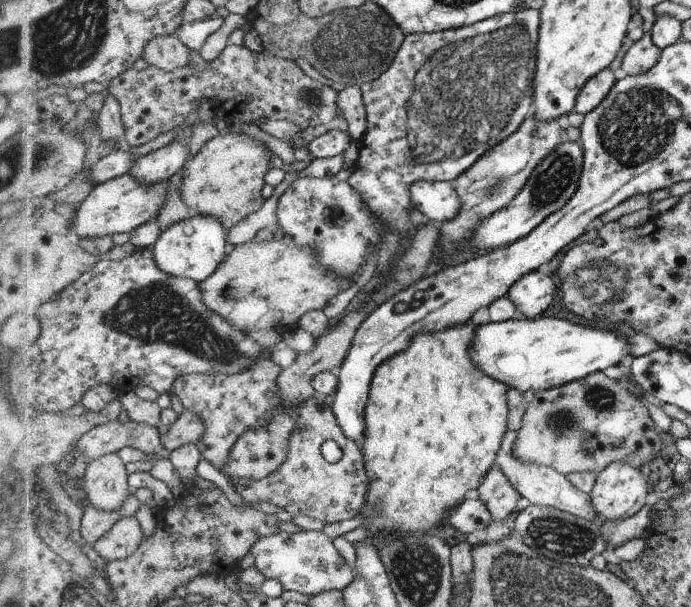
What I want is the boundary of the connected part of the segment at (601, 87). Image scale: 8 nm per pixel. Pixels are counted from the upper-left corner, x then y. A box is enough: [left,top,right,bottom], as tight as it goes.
[574,68,616,115]

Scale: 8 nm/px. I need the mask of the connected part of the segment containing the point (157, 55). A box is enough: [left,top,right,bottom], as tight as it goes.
[144,33,190,72]

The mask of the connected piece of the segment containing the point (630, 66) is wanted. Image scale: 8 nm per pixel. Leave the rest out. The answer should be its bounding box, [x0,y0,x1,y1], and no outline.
[621,32,661,75]

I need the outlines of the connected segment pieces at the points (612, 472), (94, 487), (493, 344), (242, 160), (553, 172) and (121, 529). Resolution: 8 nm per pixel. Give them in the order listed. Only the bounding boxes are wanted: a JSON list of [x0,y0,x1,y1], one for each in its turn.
[[589,461,651,521],[83,453,133,513],[470,315,630,394],[183,133,270,231],[470,141,584,250],[93,517,145,562]]

